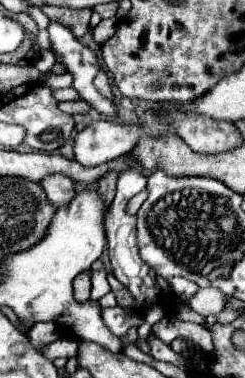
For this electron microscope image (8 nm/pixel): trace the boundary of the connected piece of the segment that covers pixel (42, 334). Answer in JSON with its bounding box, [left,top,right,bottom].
[27,321,59,349]

